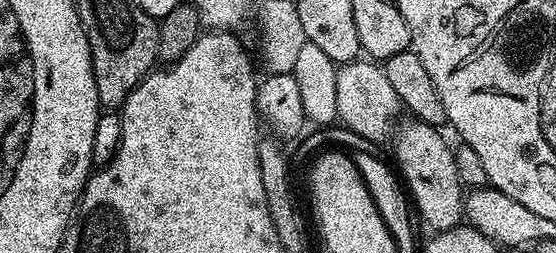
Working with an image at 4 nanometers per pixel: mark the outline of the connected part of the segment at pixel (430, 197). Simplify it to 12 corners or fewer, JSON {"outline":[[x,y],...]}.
{"outline":[[396,128],[399,175],[430,232],[462,226],[466,192],[438,128]]}

